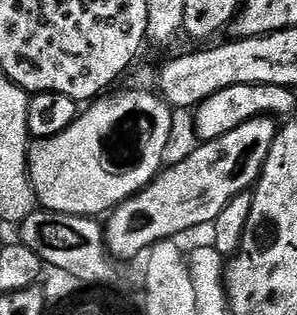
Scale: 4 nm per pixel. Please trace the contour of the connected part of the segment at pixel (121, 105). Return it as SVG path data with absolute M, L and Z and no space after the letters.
M131 88L128 92L117 93L116 96L104 95L96 99L88 107L92 108L80 114L61 134L48 140L35 140L30 145L27 172L31 176L40 209L99 218L110 213L123 201L130 200L159 175L165 164L163 155L167 152L167 143L171 140L171 127L175 120L171 117L171 105L162 96L151 92Z

